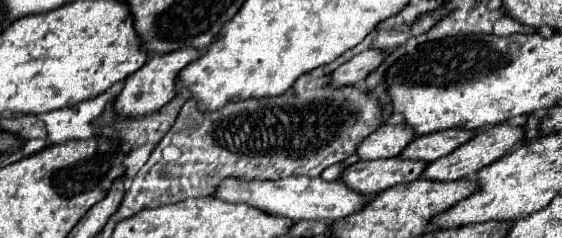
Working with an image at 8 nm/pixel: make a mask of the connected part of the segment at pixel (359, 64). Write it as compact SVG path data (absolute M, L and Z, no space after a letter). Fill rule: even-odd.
M368 49L332 73L332 85L354 85L364 81L380 63L384 63L386 53L380 49Z

